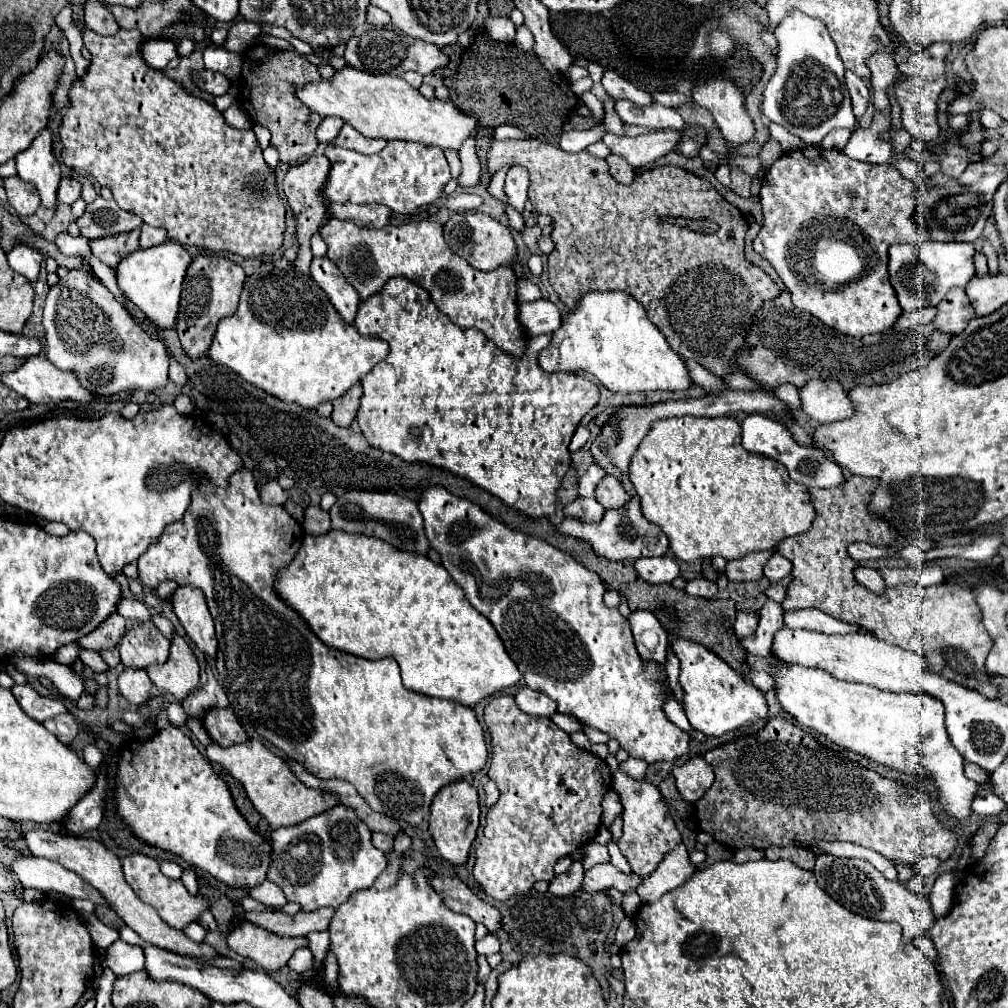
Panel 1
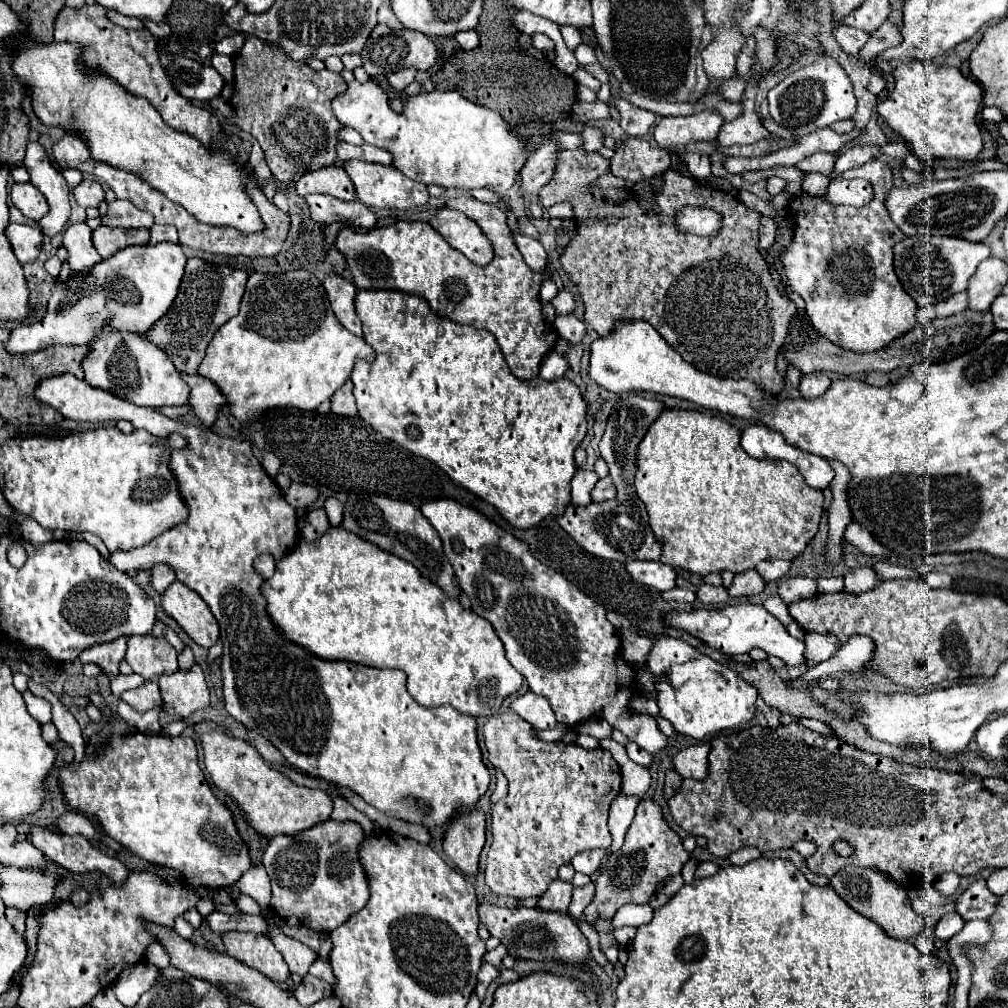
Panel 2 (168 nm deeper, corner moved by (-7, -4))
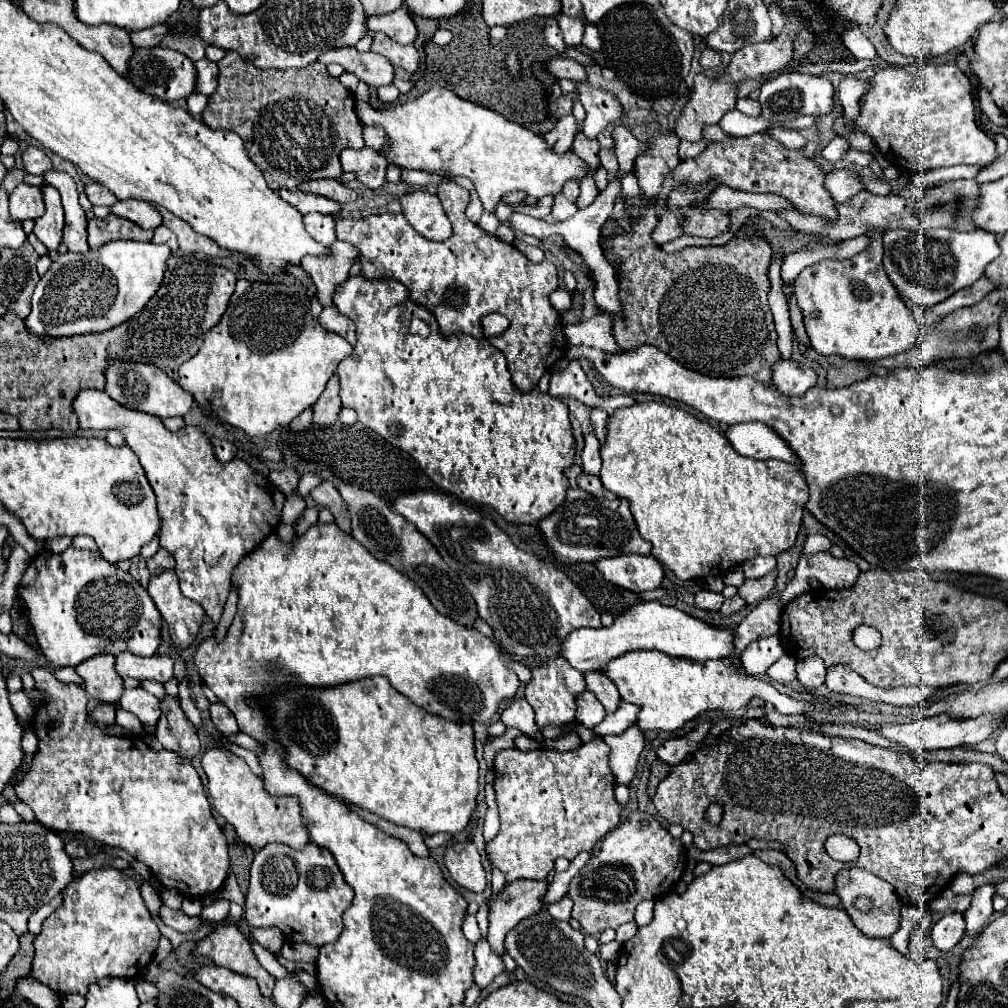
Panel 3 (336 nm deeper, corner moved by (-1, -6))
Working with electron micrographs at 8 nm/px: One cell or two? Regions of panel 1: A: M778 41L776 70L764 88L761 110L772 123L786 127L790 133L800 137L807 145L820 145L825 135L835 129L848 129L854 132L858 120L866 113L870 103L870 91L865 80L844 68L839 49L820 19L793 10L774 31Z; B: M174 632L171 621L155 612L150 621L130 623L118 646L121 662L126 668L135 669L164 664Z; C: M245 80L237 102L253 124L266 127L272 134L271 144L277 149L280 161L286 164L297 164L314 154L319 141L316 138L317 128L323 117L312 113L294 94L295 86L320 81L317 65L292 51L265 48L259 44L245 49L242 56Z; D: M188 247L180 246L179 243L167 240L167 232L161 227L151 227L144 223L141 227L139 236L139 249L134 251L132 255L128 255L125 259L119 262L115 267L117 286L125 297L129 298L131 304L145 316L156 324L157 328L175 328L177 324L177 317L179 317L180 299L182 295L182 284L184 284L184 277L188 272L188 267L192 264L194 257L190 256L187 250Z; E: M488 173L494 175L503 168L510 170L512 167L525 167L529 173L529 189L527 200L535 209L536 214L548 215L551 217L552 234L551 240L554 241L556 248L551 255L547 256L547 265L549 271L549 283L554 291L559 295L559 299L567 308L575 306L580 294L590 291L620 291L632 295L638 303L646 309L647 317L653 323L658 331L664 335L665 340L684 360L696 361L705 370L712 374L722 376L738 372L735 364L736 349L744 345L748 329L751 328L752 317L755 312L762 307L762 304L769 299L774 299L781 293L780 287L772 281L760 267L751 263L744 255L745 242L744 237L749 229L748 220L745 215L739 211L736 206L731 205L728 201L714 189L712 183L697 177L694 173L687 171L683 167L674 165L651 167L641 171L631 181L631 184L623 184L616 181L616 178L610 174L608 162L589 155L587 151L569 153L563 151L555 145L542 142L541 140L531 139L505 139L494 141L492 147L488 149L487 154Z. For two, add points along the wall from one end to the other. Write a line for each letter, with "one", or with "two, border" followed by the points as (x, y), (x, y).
A: two, border (847, 70), (844, 73), (844, 80), (848, 95), (851, 98), (852, 111), (857, 120)
B: two, border (151, 619), (155, 626), (170, 640)
C: one
D: two, border (167, 240), (148, 248), (139, 249)
E: one

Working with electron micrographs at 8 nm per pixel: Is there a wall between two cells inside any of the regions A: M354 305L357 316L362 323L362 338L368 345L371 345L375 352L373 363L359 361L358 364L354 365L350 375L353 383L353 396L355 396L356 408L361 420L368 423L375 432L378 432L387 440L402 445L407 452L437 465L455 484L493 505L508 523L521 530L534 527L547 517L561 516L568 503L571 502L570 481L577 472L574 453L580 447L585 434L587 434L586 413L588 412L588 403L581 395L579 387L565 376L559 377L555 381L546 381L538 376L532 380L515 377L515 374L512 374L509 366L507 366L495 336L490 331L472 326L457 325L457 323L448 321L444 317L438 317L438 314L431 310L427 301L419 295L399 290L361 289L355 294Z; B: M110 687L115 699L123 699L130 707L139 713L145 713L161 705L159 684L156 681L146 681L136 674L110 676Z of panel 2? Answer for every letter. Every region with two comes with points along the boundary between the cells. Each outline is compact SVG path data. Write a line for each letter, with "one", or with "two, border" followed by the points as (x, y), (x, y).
A: one
B: two, border (146, 682), (135, 688), (125, 690), (119, 698)

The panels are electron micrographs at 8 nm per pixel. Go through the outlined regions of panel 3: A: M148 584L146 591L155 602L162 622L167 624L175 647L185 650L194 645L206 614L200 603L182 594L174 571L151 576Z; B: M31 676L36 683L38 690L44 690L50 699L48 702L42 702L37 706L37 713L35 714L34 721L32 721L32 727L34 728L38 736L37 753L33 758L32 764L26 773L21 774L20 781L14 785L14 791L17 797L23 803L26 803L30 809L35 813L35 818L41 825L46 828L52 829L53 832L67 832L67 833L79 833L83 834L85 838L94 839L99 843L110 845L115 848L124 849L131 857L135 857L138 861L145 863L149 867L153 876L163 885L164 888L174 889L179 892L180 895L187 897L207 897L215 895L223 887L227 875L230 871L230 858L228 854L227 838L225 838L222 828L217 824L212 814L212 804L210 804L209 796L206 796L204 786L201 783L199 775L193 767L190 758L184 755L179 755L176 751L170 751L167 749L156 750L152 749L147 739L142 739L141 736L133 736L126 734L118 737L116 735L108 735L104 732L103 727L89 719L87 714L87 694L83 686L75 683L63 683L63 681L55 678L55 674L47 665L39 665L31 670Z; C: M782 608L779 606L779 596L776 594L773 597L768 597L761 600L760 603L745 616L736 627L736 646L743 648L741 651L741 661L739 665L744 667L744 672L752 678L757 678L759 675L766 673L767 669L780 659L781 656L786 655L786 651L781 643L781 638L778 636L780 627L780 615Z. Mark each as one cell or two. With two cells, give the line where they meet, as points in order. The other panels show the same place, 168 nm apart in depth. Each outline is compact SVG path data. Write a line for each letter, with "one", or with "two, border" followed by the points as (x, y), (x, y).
A: one
B: one
C: two, border (777, 634), (760, 636), (742, 647)

